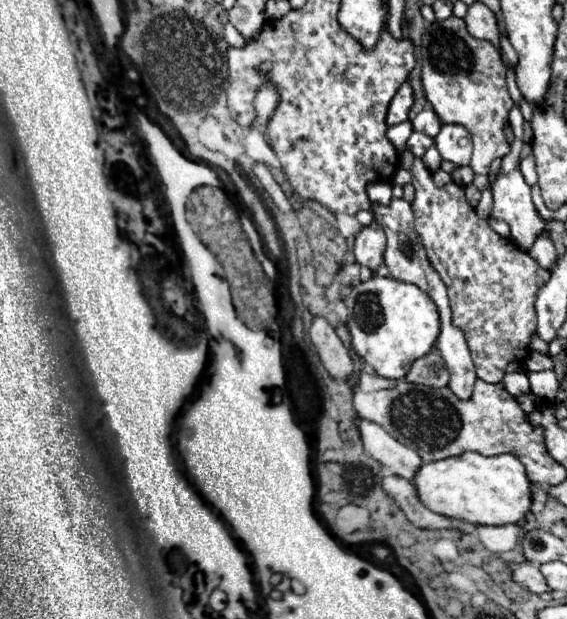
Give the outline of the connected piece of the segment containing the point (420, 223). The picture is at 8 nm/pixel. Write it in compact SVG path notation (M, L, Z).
M414 159L412 165L412 185L416 189L412 211L414 211L414 229L428 253L432 267L438 271L440 279L448 287L448 297L454 313L454 323L464 331L472 361L476 365L476 375L488 383L496 383L504 377L506 363L520 363L528 357L530 337L536 333L536 311L534 301L538 289L548 281L550 271L540 267L526 251L516 249L506 239L502 239L488 221L480 219L474 207L466 201L464 187L450 181L444 187L436 187L432 173L426 169L422 159Z

